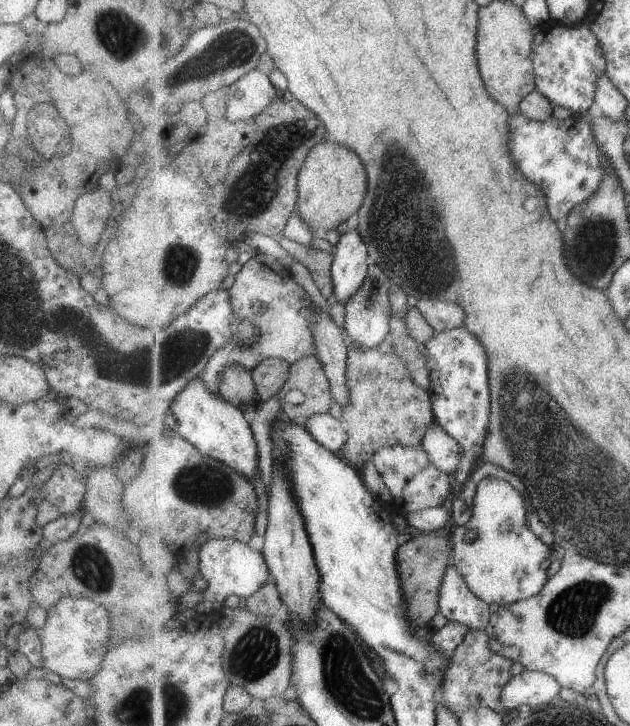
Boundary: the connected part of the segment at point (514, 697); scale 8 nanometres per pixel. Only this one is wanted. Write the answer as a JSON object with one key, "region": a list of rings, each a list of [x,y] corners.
{"region":[[[525,670],[513,678],[501,700],[510,710],[516,710],[521,705],[539,708],[549,704],[562,690],[562,685],[553,676]]]}

